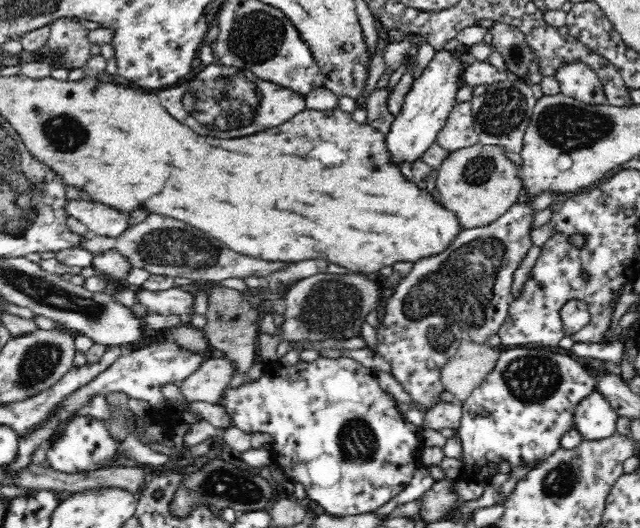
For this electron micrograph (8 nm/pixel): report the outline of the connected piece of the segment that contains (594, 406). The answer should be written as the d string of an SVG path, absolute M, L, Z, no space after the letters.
M597 390L583 397L573 407L573 427L583 438L603 439L613 435L617 419L609 400Z

